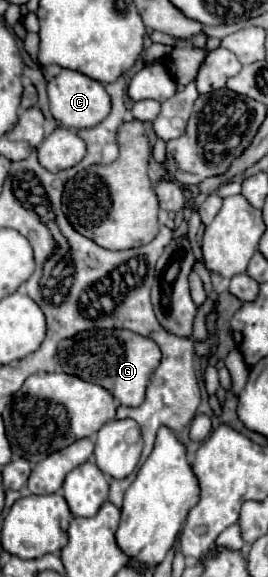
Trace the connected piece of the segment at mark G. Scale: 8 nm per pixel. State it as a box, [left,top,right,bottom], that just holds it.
[59,330,161,406]

